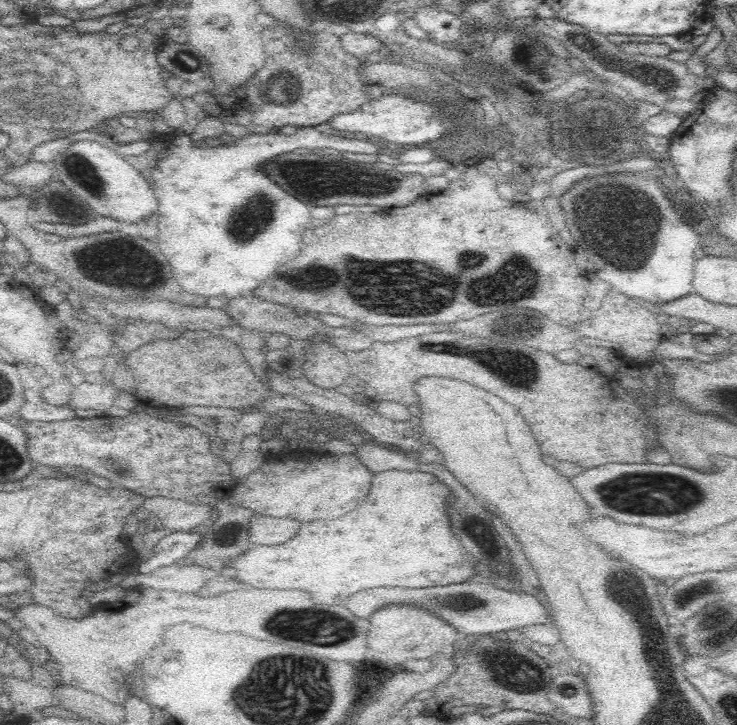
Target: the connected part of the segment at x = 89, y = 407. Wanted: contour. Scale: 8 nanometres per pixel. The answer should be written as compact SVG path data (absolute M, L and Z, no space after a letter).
M80 384L72 394L72 402L66 404L67 408L78 411L80 414L99 414L114 406L116 390L106 384Z

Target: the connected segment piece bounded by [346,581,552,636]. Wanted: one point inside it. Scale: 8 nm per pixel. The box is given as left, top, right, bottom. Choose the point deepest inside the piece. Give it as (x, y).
(475, 609)

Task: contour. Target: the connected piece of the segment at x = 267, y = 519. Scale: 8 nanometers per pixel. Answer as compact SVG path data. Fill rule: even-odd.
M254 514L250 518L248 534L252 544L280 544L292 538L300 528L300 522L296 520L280 520L272 516L260 516Z

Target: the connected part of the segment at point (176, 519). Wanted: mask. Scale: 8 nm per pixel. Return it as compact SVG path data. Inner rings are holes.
M146 498L147 511L156 513L161 528L173 529L174 532L188 532L212 517L213 508L208 504L192 504L186 500L170 498Z

